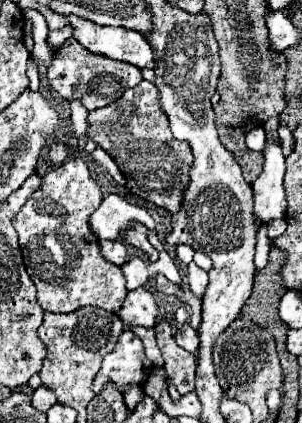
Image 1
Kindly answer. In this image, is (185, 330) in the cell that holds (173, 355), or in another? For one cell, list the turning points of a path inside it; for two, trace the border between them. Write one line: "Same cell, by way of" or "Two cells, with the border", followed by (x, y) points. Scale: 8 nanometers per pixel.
Two cells, with the border (174, 329), (173, 336), (175, 342), (180, 347), (182, 347), (183, 350), (189, 351), (191, 354), (196, 355)

